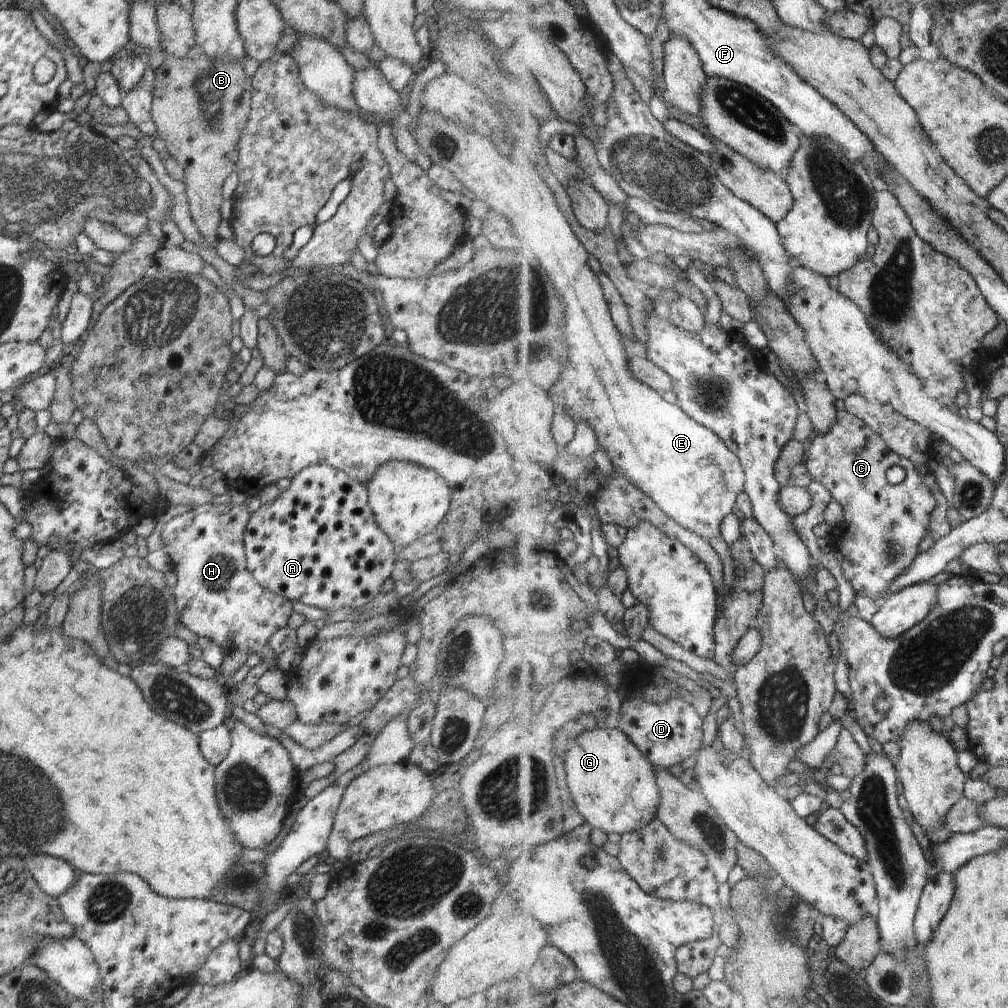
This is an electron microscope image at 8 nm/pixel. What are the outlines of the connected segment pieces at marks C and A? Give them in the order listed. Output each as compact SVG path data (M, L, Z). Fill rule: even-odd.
M847 409L839 411L838 420L828 434L816 434L811 440L806 466L814 481L825 484L833 497L844 506L845 521L837 526L830 536L830 540L834 542L836 558L844 569L844 575L856 594L869 596L874 600L880 599L890 590L890 586L913 566L920 554L920 544L930 532L932 516L943 504L943 500L934 494L913 460L894 452L882 438L881 433L876 432L865 420L854 416L854 413ZM893 466L901 466L907 474L898 484L892 484L888 480L888 470Z
M312 465L304 468L298 472L294 478L291 479L290 485L284 492L280 492L276 500L266 502L260 506L258 511L250 516L247 524L247 530L243 534L243 542L245 546L245 556L247 560L247 567L254 580L260 586L271 590L275 595L281 596L294 602L302 602L314 608L321 608L322 610L338 610L338 608L352 608L357 609L360 606L366 606L368 602L372 602L376 595L381 592L382 585L388 578L391 577L394 570L395 560L397 558L397 550L390 542L390 538L382 532L380 526L376 522L376 518L369 504L369 494L366 486L362 486L356 479L348 476L341 470L336 470L330 465Z

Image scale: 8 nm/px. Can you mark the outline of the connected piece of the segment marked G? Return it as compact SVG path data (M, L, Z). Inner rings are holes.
M594 728L578 736L578 744L566 754L562 763L563 778L575 804L582 816L593 828L599 828L607 834L625 835L646 828L659 816L662 792L658 782L658 769L642 749L624 732L622 728Z

